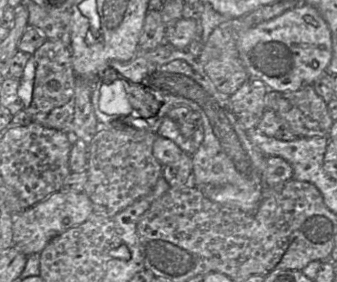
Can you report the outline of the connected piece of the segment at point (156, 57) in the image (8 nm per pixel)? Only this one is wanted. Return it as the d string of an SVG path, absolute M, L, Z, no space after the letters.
M164 42L150 51L138 49L137 54L128 62L109 62L101 82L115 79L122 80L133 108L128 117L121 119L124 123L140 118L158 127L176 106L187 106L200 115L204 139L191 155L194 186L232 184L241 190L262 187L266 156L249 140L247 131L232 111L229 97L216 89L198 59Z

